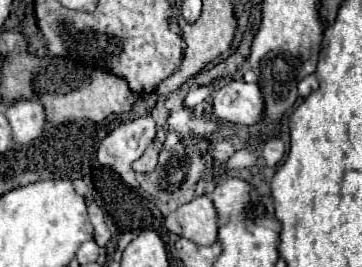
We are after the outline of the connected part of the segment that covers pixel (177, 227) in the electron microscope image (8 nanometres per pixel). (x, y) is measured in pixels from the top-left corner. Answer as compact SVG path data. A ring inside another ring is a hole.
M202 195L186 205L180 205L174 213L170 213L166 219L166 227L170 233L190 239L196 245L212 245L218 237L216 209L212 201Z

